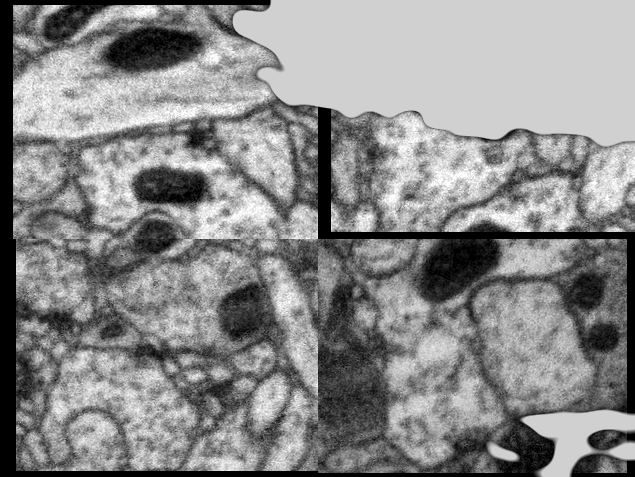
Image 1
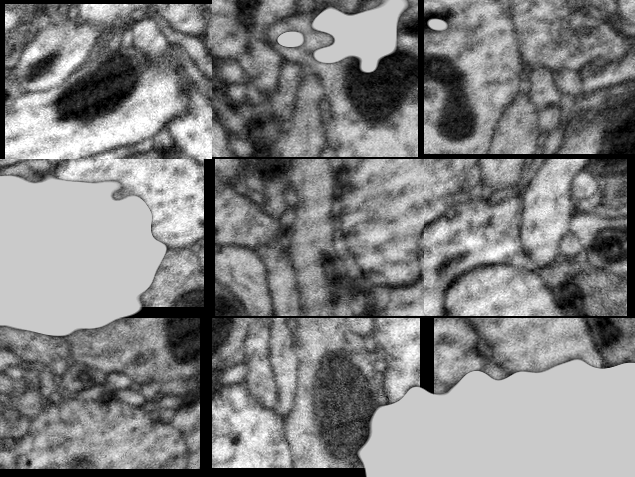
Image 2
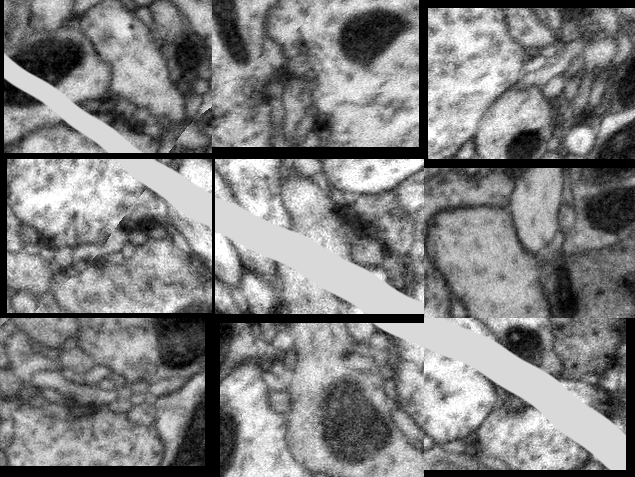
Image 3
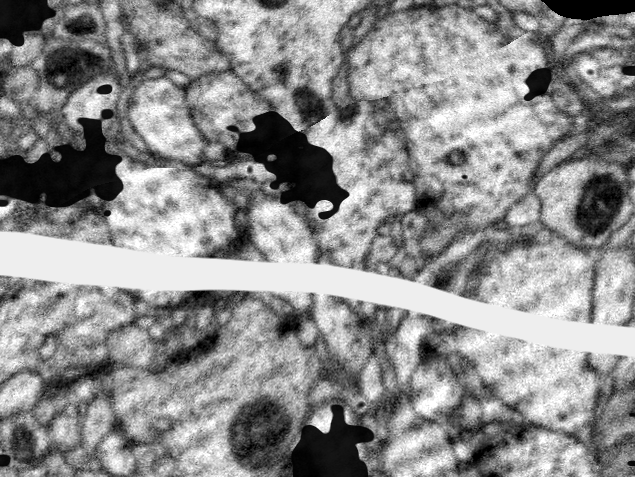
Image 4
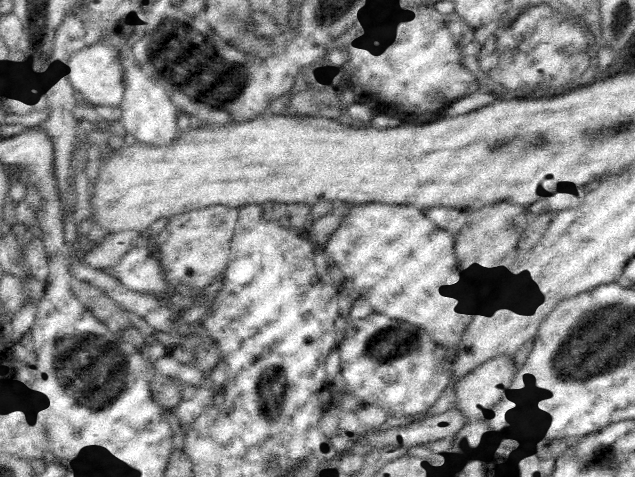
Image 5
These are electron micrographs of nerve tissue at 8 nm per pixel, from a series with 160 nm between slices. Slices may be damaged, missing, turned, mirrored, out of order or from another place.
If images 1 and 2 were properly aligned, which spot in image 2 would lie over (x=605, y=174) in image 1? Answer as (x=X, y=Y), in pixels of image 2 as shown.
(x=553, y=170)

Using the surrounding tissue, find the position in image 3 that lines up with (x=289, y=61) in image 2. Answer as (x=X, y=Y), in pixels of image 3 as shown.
(x=263, y=42)

